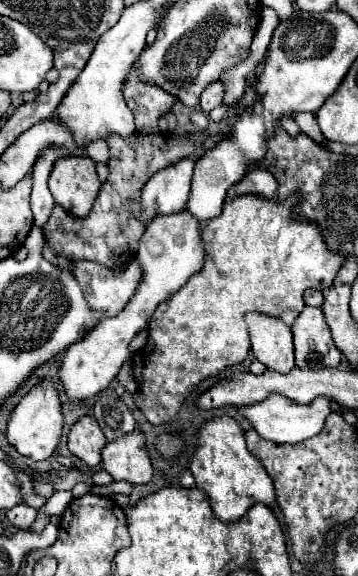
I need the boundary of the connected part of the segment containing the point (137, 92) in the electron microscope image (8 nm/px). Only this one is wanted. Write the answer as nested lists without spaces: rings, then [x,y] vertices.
[[[137,63],[131,67],[129,77],[123,83],[123,97],[129,109],[135,113],[137,131],[141,133],[159,133],[157,121],[163,113],[167,113],[175,101],[173,95],[163,91],[159,85],[145,83],[141,77]]]

